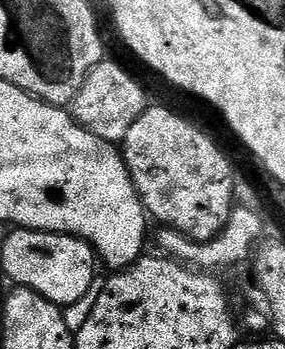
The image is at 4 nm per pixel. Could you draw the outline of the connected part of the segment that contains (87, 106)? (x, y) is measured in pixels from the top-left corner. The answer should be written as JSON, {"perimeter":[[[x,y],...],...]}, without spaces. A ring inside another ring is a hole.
{"perimeter":[[[103,59],[87,75],[79,95],[75,95],[71,112],[91,135],[99,135],[99,139],[114,143],[124,142],[127,131],[131,131],[131,123],[143,115],[147,108],[145,89],[124,69],[110,59]]]}

